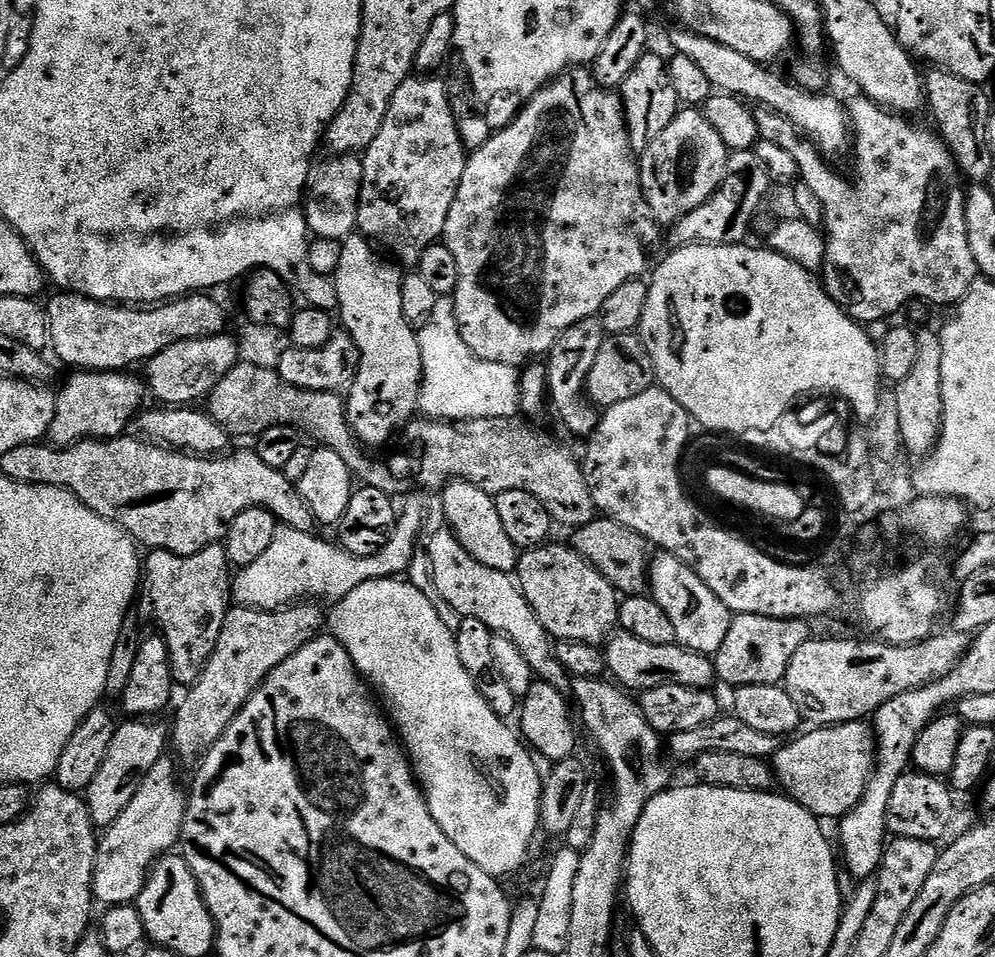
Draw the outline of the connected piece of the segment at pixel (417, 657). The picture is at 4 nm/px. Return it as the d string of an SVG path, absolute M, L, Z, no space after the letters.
M404 578L371 580L358 586L358 590L350 590L350 594L346 594L344 600L331 605L332 612L330 608L326 616L326 628L330 635L350 654L354 666L374 689L375 695L382 701L383 707L390 710L391 723L400 737L401 744L404 745L404 751L408 754L416 783L419 784L420 791L424 794L424 801L428 804L434 822L438 822L438 826L442 826L442 834L446 834L446 838L450 838L450 842L454 842L454 846L458 846L458 850L462 850L462 854L466 854L466 858L470 858L470 862L474 862L479 868L489 872L491 876L505 878L504 876L518 871L527 862L528 851L532 848L532 839L535 838L536 832L541 831L542 772L536 769L535 762L537 763L537 761L534 759L533 753L526 747L525 741L513 729L512 733L504 725L507 723L502 717L494 714L494 710L490 710L490 706L486 706L486 698L482 698L482 694L478 694L474 682L470 682L470 674L466 674L466 670L462 667L462 661L458 658L458 646L453 629L450 624L448 628L447 622L440 617L439 610L432 605L433 597L431 595L428 597L422 589L415 588L414 585L407 584L406 581L407 579Z

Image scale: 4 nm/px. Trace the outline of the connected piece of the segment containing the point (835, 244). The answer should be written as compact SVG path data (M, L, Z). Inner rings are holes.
M863 94L857 95L857 97L857 100L847 101L846 104L850 131L854 137L854 156L856 152L856 181L853 184L842 173L835 172L832 169L835 167L825 157L820 155L820 149L811 140L805 138L796 125L790 123L785 116L781 115L780 112L775 112L772 108L760 106L755 109L754 113L758 122L760 139L766 142L774 142L774 146L782 146L782 150L786 150L790 154L790 158L794 158L799 179L806 186L810 186L810 190L814 190L815 196L822 202L822 214L824 215L824 223L822 225L824 259L829 265L833 264L838 271L845 272L852 279L852 284L856 287L860 300L854 301L850 306L847 305L846 311L857 324L861 326L876 324L879 320L884 320L887 316L894 315L903 304L908 304L911 300L929 300L932 304L955 305L968 293L970 286L977 280L978 273L976 271L976 263L974 262L974 254L970 254L970 238L966 238L966 214L964 213L966 188L962 183L962 177L954 162L954 158L950 154L948 147L944 145L944 141L940 139L933 129L931 132L930 129L923 128L920 124L915 124L912 121L915 119L909 118L907 115L890 112L887 108L876 104Z

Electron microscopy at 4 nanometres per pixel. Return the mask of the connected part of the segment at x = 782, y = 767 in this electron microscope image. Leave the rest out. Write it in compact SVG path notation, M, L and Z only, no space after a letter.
M855 720L849 724L816 726L808 731L812 732L797 735L779 748L770 760L772 771L776 773L776 784L784 787L783 795L810 810L810 814L836 822L858 806L868 784L874 767L870 728L867 723Z

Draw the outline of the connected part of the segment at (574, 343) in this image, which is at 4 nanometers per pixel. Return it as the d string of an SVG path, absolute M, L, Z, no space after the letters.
M599 319L583 320L562 333L546 357L551 407L556 407L565 430L581 438L592 435L602 415L601 409L589 400L586 389L590 366L594 366L594 358L598 358L598 350L602 346L605 335L604 327L600 325Z

